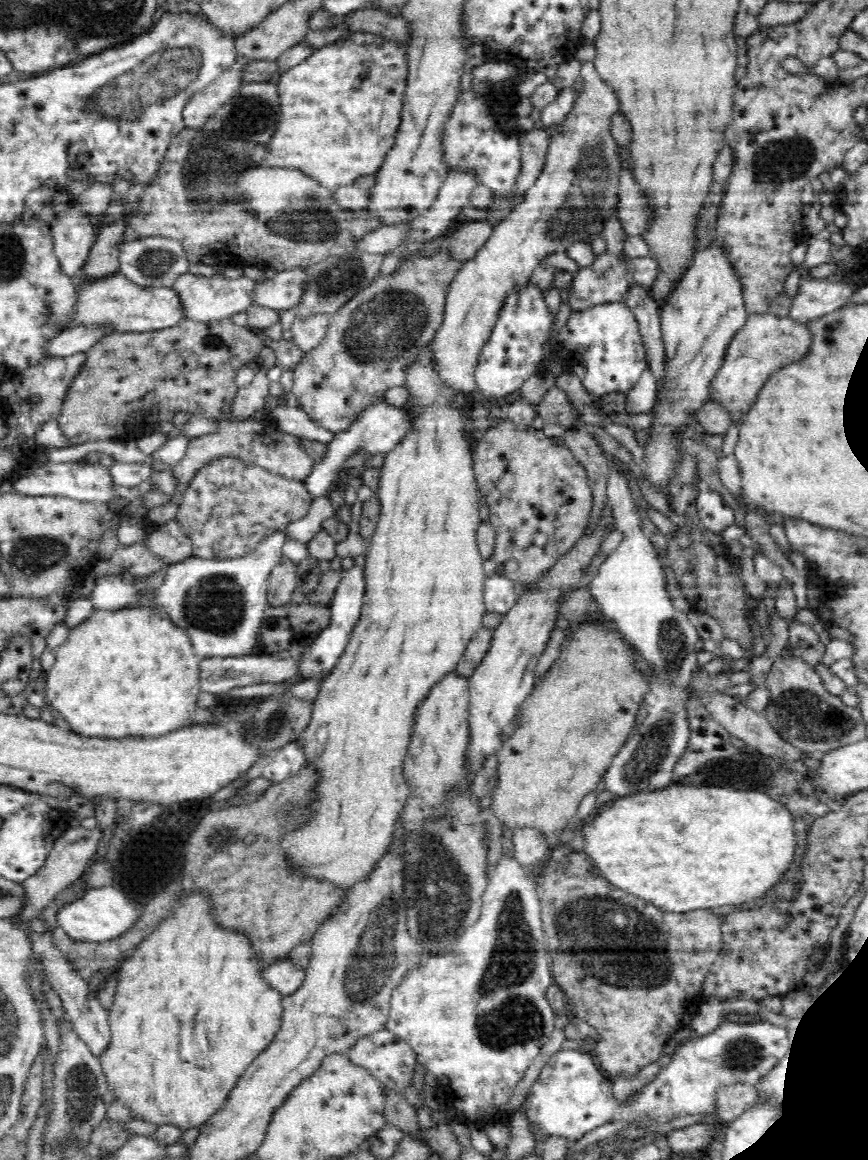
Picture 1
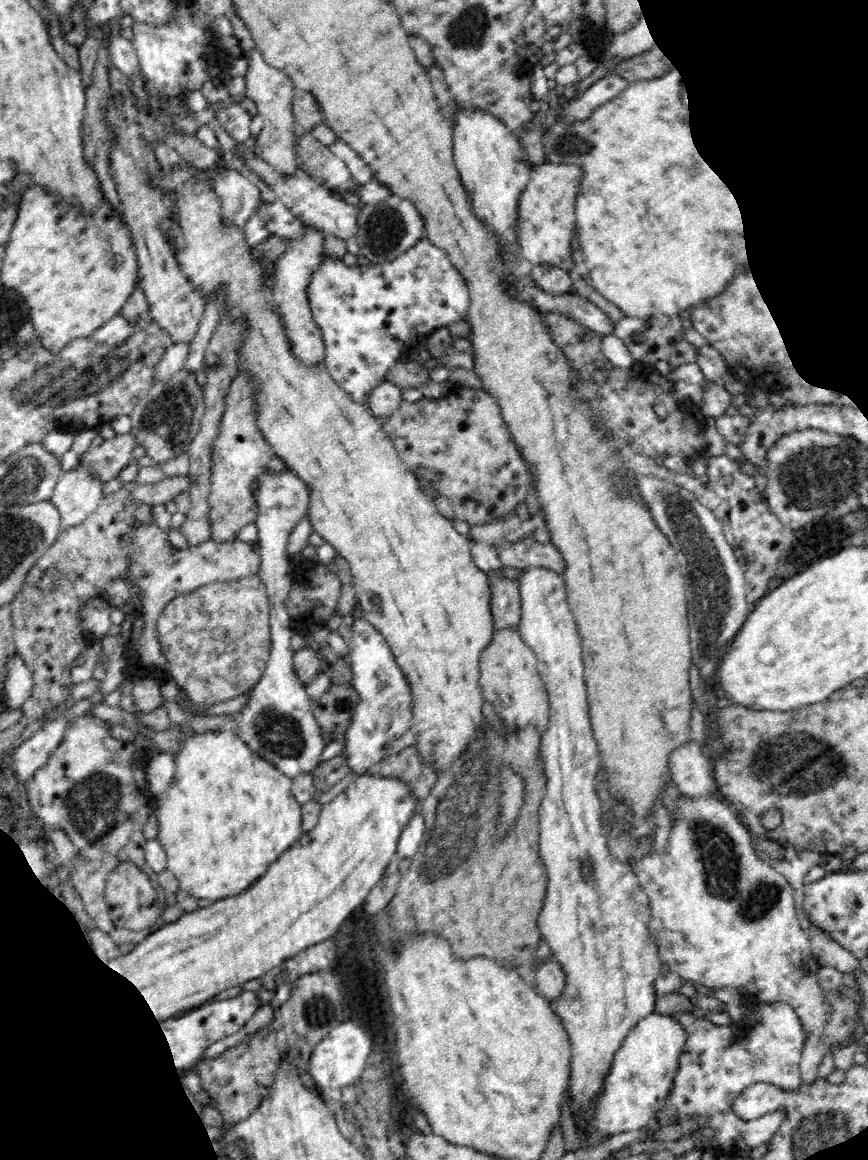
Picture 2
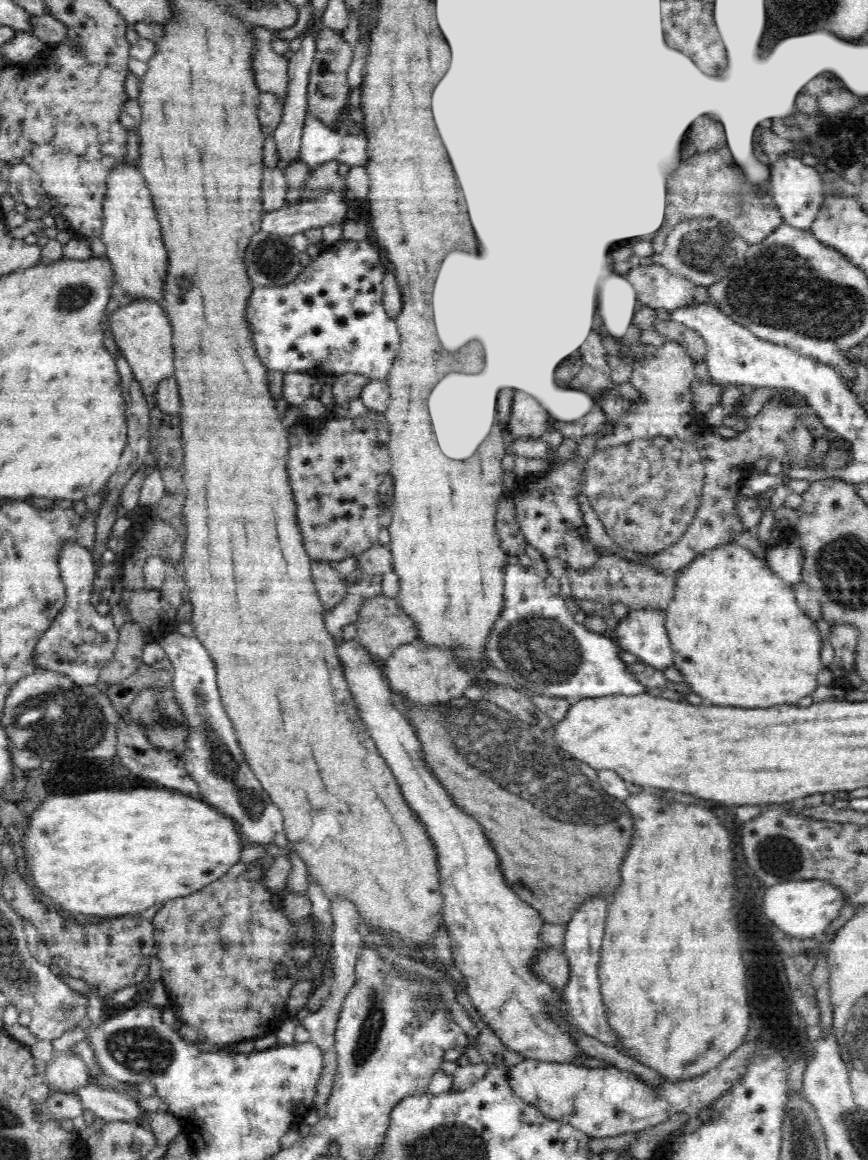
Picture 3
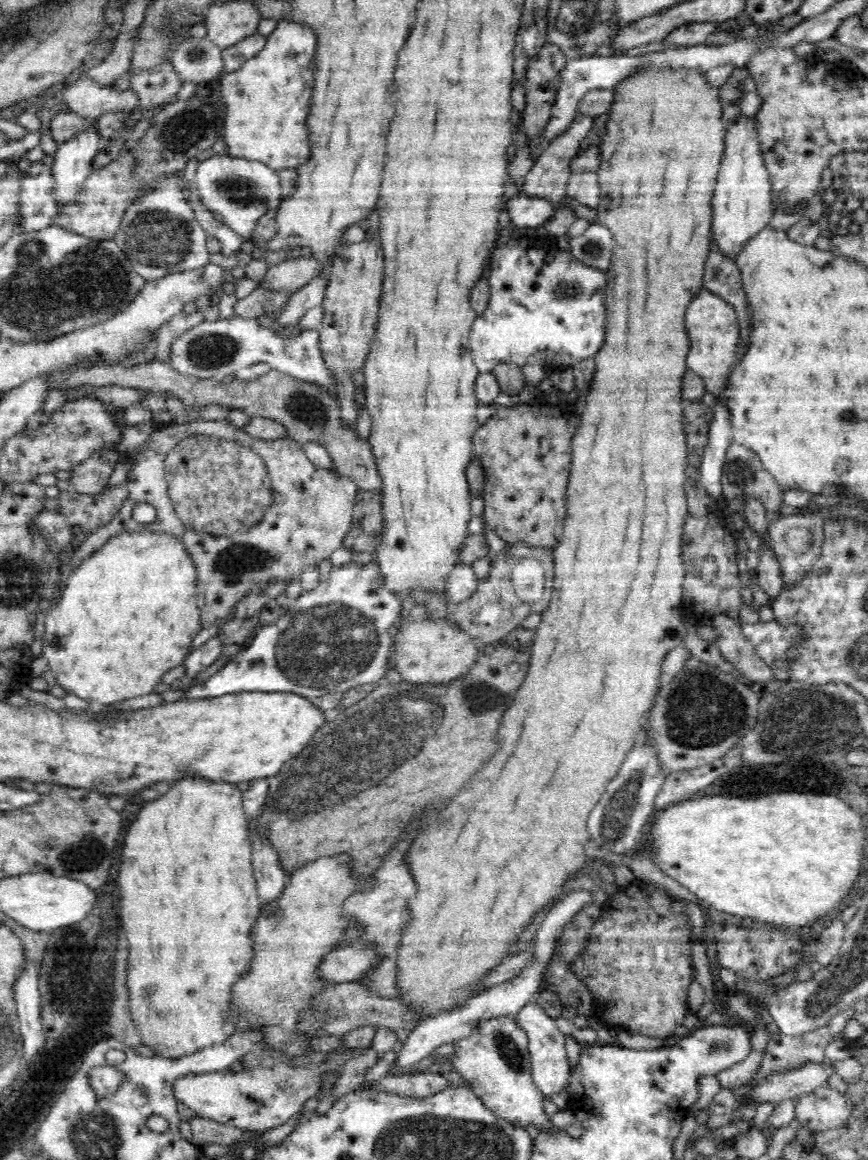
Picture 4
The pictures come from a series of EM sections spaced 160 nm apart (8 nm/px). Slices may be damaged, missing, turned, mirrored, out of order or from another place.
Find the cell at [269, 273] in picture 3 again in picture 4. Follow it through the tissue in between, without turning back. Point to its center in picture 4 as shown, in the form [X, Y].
[595, 248]

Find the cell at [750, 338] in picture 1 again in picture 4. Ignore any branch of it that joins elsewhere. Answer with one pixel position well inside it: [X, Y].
[714, 329]

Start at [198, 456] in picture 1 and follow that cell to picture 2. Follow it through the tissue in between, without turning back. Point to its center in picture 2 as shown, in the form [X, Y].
[162, 572]

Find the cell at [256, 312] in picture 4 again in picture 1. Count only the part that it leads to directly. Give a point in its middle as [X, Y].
[331, 283]

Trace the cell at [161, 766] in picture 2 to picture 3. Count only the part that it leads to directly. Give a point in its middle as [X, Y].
[785, 560]

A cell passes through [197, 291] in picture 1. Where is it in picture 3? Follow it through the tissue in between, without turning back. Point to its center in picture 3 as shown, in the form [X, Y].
[734, 357]

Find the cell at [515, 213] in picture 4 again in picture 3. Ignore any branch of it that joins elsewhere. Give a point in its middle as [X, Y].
[307, 214]

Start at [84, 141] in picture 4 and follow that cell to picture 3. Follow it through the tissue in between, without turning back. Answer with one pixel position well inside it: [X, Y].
[797, 189]

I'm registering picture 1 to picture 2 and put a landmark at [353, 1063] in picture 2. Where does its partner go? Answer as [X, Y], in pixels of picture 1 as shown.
[87, 925]

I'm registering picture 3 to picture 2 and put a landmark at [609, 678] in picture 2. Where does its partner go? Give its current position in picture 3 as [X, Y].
[348, 762]

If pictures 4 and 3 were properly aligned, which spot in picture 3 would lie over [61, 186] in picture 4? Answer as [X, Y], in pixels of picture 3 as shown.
[806, 186]

